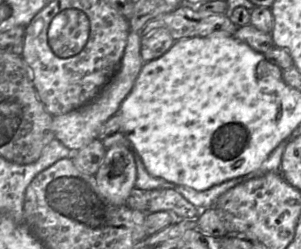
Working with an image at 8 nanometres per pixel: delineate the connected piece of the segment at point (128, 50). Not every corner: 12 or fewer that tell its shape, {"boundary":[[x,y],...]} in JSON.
{"boundary":[[130,31],[120,66],[99,95],[53,117],[55,139],[76,152],[118,114],[144,64]]}

